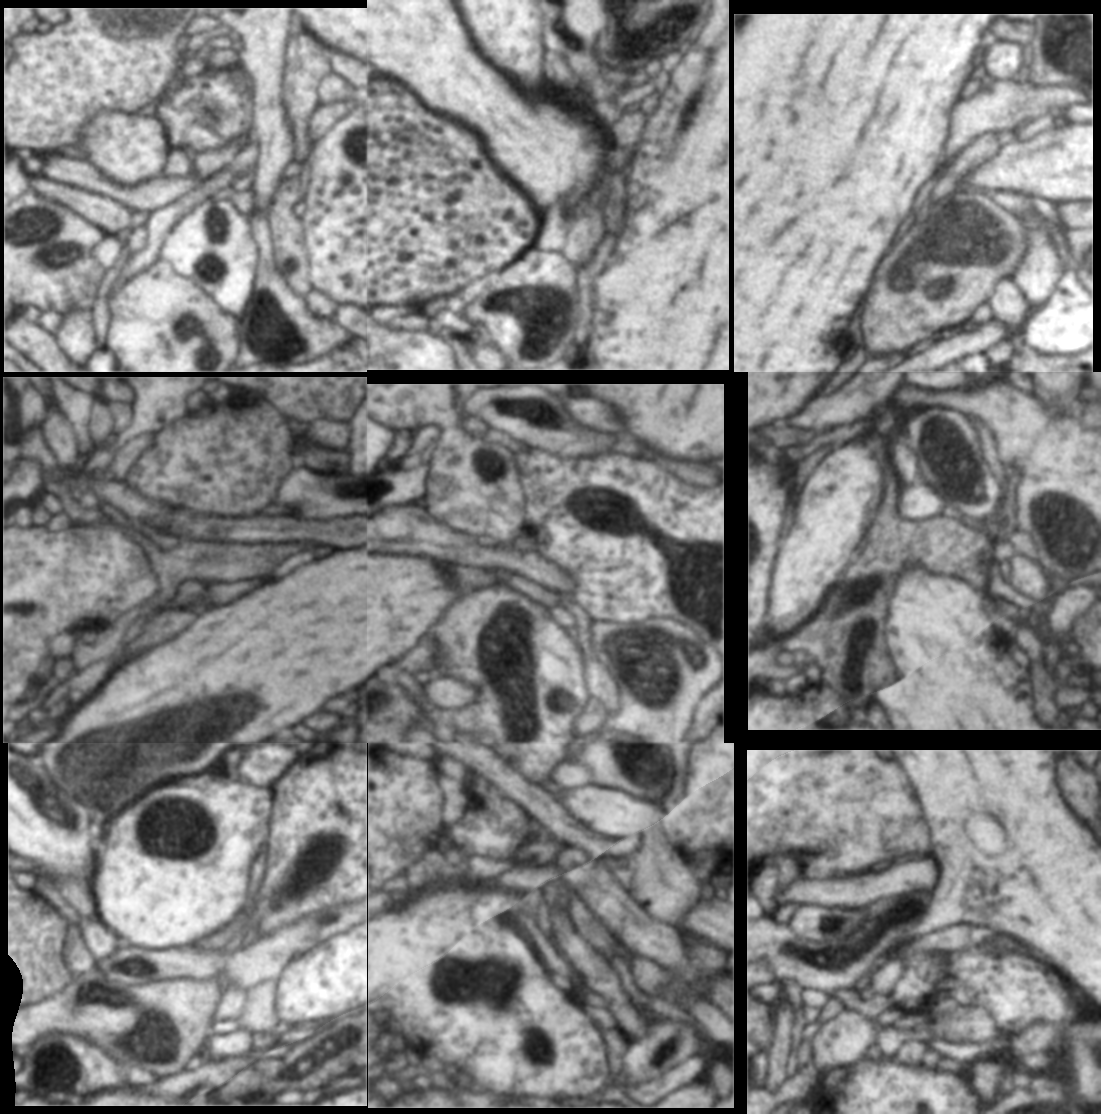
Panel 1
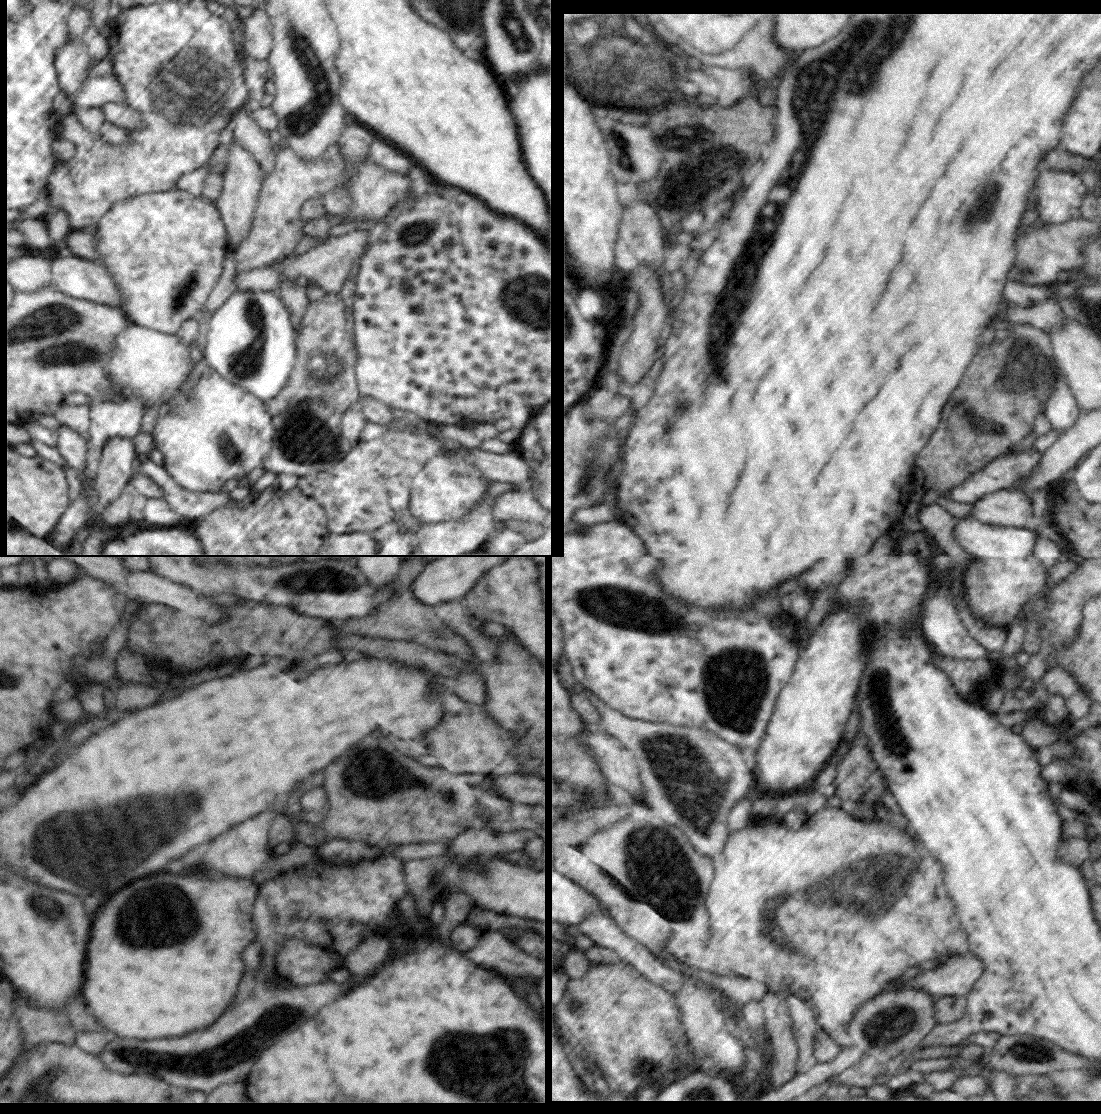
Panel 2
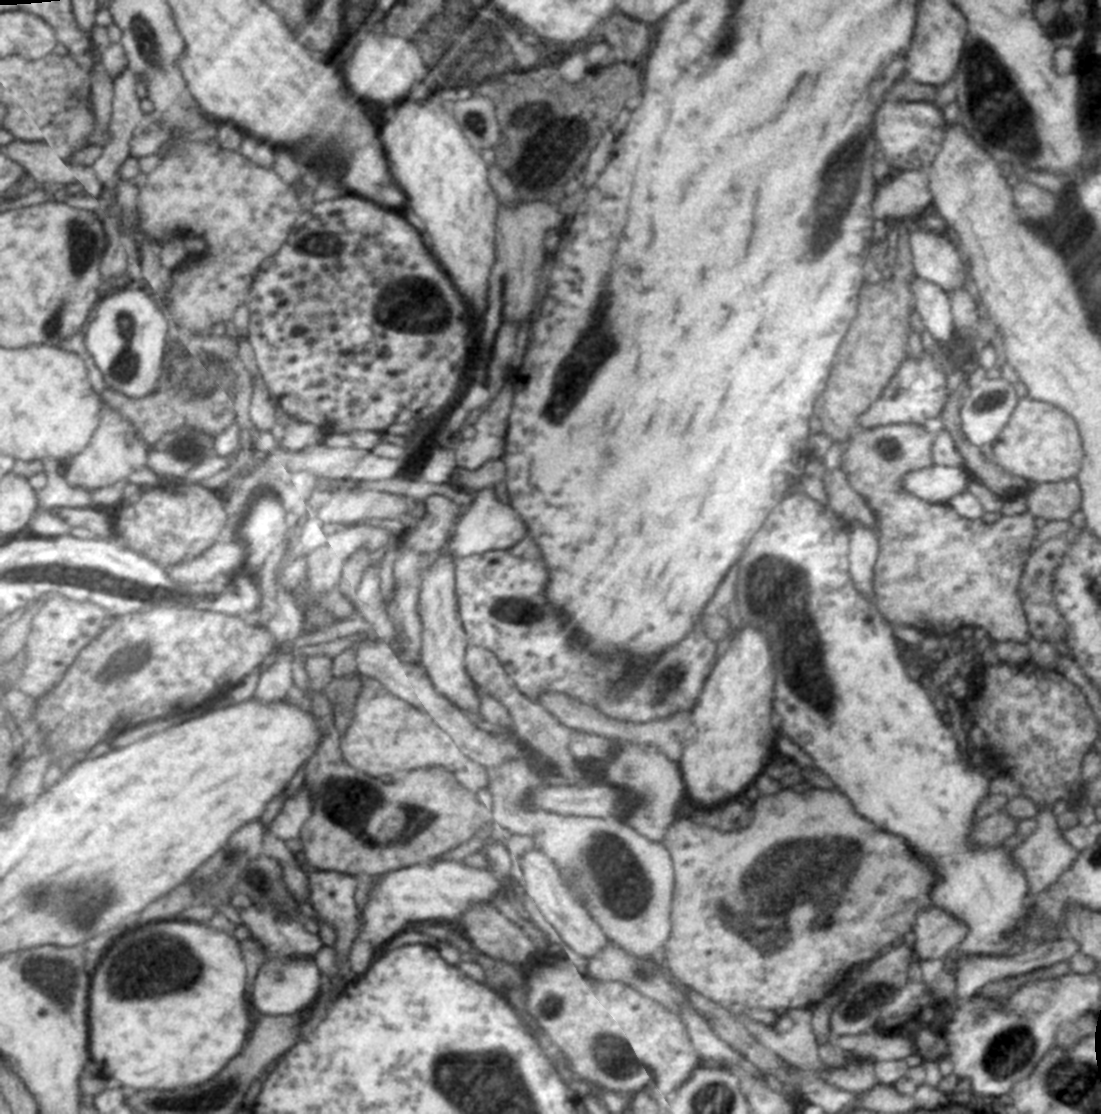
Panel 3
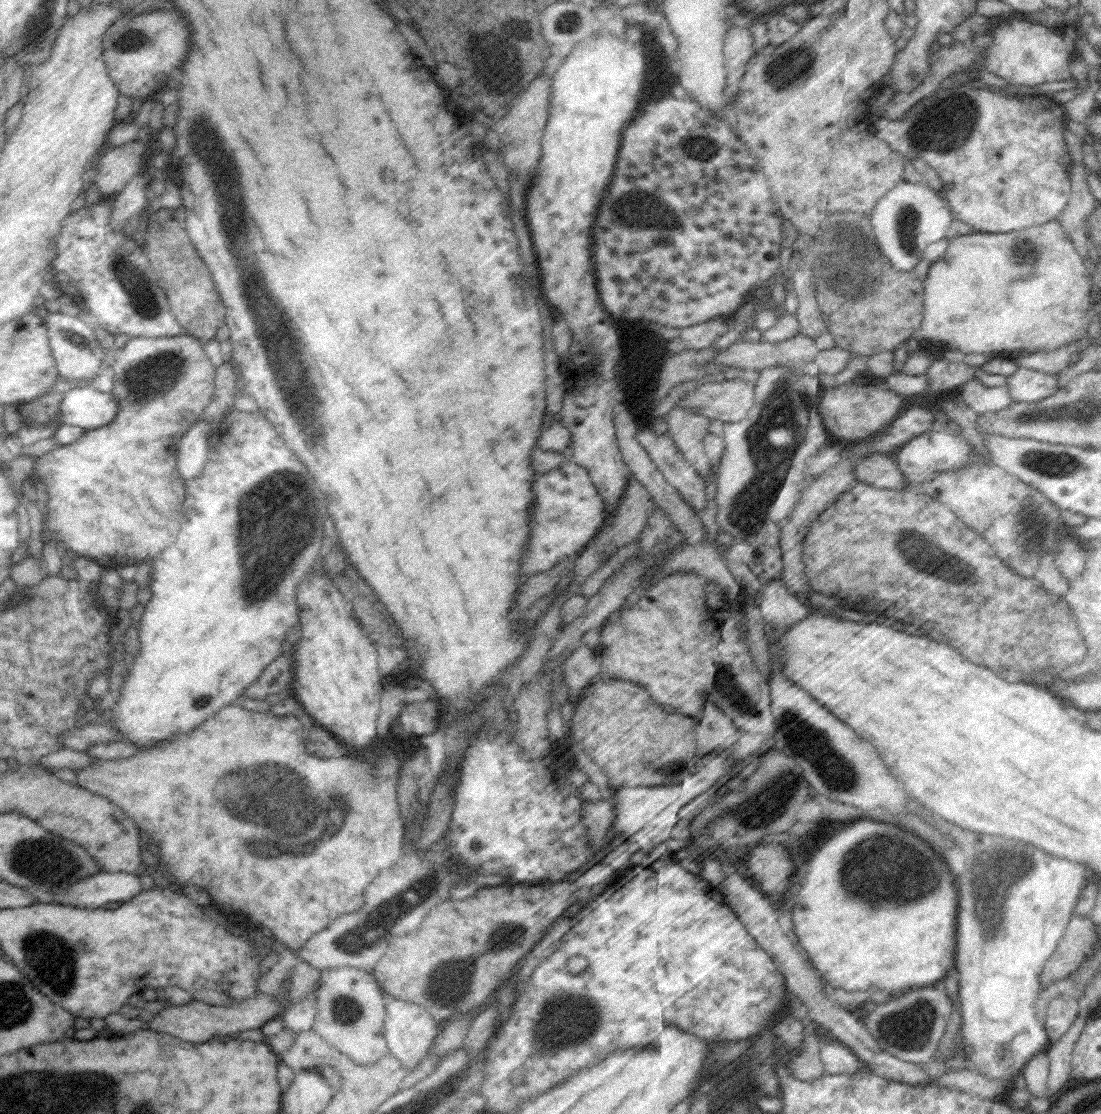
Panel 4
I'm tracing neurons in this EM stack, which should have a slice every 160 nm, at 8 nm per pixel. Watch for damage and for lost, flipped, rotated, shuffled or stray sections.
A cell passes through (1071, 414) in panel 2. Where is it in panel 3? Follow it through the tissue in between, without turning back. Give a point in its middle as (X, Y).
(931, 302)

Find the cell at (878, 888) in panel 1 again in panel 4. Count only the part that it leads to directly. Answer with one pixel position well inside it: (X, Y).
(110, 836)

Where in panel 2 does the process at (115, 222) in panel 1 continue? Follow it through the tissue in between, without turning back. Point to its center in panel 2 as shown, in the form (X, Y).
(73, 277)

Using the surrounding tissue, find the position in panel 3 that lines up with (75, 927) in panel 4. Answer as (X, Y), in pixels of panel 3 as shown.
(994, 1007)

